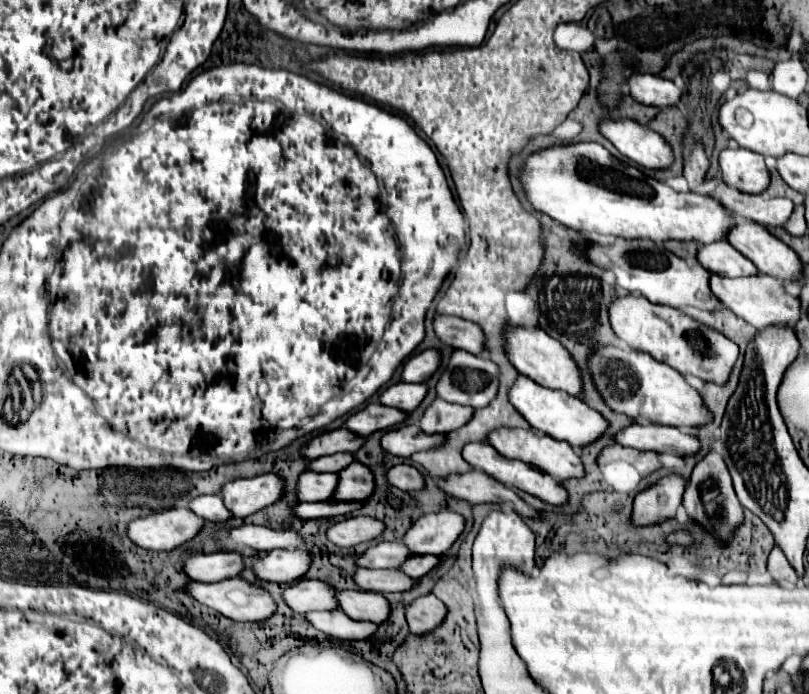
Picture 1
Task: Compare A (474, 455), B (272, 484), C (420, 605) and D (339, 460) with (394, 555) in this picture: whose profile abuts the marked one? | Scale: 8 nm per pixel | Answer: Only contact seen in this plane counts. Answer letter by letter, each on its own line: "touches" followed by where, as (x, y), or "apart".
A: apart
B: apart
C: apart
D: apart

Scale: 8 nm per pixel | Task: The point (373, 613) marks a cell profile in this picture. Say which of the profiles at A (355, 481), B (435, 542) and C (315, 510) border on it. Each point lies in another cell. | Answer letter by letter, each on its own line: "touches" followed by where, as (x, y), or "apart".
A: apart
B: apart
C: apart

